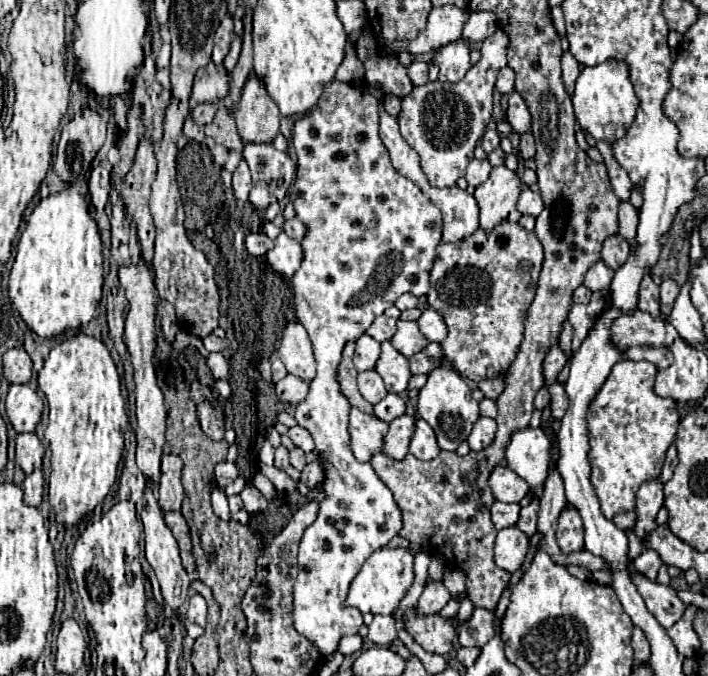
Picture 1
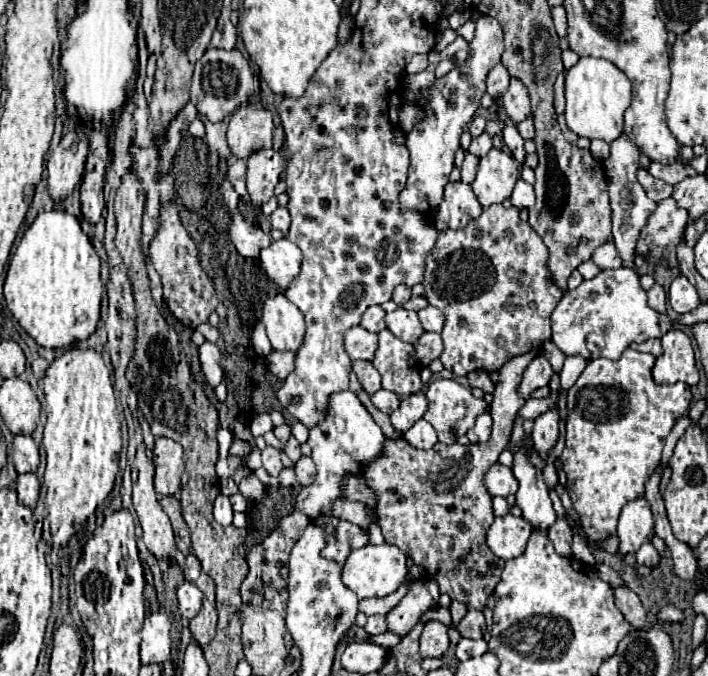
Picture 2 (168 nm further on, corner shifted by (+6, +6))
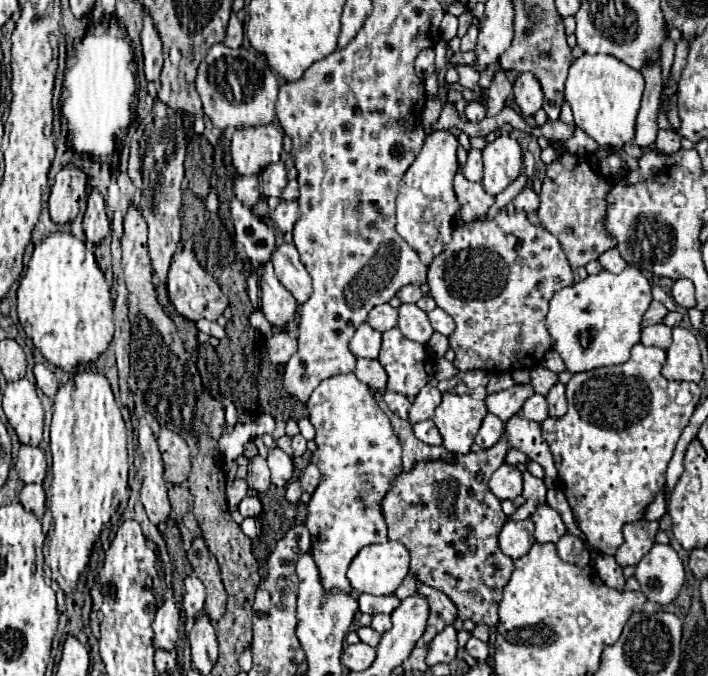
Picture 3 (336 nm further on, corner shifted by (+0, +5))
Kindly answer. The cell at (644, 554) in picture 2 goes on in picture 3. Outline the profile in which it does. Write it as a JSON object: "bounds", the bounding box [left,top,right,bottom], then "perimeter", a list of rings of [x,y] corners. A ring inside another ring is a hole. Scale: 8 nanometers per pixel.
{"bounds":[635,544,685,604],"perimeter":[[[653,544],[653,548],[637,564],[635,578],[639,580],[641,592],[647,600],[669,604],[675,600],[685,582],[685,570],[681,558],[669,544]]]}

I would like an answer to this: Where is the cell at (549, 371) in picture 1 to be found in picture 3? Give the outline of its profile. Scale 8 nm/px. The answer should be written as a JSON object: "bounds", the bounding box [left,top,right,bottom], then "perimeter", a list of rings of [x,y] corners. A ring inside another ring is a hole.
{"bounds":[485,384,535,422],"perimeter":[[[515,384],[507,390],[501,390],[497,394],[491,394],[485,398],[487,402],[487,410],[495,416],[499,416],[503,422],[507,422],[511,416],[515,416],[521,406],[525,404],[527,398],[531,398],[535,392],[533,392],[533,386],[531,384]]]}

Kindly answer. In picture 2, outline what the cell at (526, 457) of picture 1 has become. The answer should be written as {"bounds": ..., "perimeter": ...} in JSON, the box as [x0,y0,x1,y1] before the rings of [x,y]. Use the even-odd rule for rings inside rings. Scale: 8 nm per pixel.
{"bounds":[513,437,557,529],"perimeter":[[[523,437],[523,449],[513,453],[515,465],[513,473],[519,479],[517,491],[517,507],[523,511],[523,519],[527,519],[535,529],[549,529],[555,523],[557,513],[549,499],[549,489],[543,481],[543,475],[537,467],[527,461],[527,437]]]}

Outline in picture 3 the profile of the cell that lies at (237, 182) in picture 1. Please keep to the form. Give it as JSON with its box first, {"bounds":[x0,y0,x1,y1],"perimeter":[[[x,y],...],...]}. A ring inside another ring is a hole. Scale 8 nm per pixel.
{"bounds":[233,176,261,206],"perimeter":[[[235,176],[233,182],[233,192],[235,196],[245,204],[245,206],[255,206],[257,200],[261,198],[259,188],[257,188],[257,176]]]}

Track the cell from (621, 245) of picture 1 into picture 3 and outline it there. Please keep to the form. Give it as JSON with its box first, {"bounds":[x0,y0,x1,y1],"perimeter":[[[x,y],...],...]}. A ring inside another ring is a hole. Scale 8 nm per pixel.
{"bounds":[599,248,627,272],"perimeter":[[[611,248],[611,250],[607,250],[605,254],[601,254],[599,256],[599,262],[601,262],[601,266],[605,268],[605,270],[609,270],[609,272],[623,272],[625,270],[625,266],[627,266],[627,262],[621,258],[621,254],[619,254],[619,250],[617,248]]]}

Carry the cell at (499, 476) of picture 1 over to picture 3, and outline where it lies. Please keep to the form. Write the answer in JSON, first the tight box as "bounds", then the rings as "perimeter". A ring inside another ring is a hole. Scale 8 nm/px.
{"bounds":[489,464,523,500],"perimeter":[[[503,464],[503,466],[497,468],[495,474],[491,476],[489,488],[491,488],[491,492],[493,492],[499,500],[515,500],[515,498],[523,492],[521,472],[517,470],[517,466]]]}

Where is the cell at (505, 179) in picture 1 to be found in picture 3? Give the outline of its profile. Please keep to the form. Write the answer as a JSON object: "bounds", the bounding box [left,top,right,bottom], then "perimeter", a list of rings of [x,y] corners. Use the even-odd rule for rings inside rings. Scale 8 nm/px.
{"bounds":[483,136,523,196],"perimeter":[[[499,136],[495,142],[487,144],[487,148],[483,150],[483,162],[485,162],[483,188],[491,196],[503,192],[523,172],[521,148],[517,140],[509,136]]]}

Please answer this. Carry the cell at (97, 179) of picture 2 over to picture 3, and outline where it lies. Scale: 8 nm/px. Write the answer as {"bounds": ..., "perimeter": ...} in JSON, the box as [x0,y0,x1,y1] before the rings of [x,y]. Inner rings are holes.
{"bounds":[83,188,111,244],"perimeter":[[[93,188],[89,194],[85,216],[83,216],[85,236],[87,236],[87,240],[91,240],[91,244],[99,244],[105,238],[107,228],[111,230],[111,222],[105,214],[105,200],[103,200],[101,192],[97,188]]]}

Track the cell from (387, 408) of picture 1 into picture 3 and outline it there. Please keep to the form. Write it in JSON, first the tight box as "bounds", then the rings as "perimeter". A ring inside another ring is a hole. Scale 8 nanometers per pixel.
{"bounds":[383,390,411,418],"perimeter":[[[387,390],[387,392],[383,392],[383,400],[385,400],[385,404],[389,406],[391,412],[395,412],[399,418],[407,418],[407,412],[411,408],[411,402],[405,396]]]}

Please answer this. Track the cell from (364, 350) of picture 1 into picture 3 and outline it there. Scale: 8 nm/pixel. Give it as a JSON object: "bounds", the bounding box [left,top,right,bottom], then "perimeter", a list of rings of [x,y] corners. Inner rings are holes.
{"bounds":[349,324,381,358],"perimeter":[[[361,324],[353,334],[349,348],[357,358],[377,358],[381,350],[381,332],[373,330],[369,324]]]}

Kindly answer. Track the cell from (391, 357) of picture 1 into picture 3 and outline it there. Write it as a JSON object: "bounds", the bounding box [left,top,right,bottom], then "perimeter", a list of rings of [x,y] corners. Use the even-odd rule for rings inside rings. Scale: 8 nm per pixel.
{"bounds":[379,328,433,398],"perimeter":[[[399,328],[387,330],[383,334],[383,346],[379,354],[379,362],[389,376],[387,390],[415,398],[417,392],[433,378],[427,354],[429,352],[423,344],[405,338]]]}

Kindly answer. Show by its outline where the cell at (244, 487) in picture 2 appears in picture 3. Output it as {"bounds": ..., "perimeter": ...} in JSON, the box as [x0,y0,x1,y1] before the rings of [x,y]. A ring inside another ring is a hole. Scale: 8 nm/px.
{"bounds":[247,456,269,492],"perimeter":[[[255,456],[249,462],[247,484],[255,492],[267,492],[269,490],[269,468],[267,468],[267,460],[263,456]]]}

